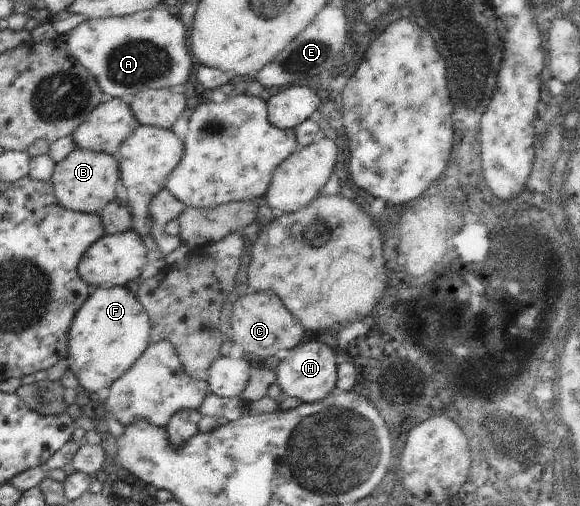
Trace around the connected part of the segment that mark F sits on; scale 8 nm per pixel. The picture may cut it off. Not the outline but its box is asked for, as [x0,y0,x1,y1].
[66,286,150,393]

